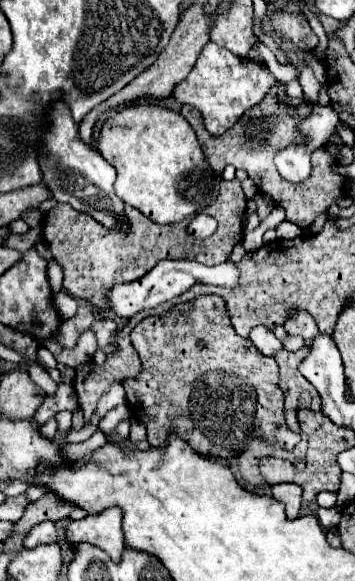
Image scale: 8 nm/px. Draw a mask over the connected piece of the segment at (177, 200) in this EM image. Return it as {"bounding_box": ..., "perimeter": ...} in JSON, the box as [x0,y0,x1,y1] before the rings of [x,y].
{"bounding_box":[96,102,220,224],"perimeter":[[[130,102],[114,110],[100,128],[96,148],[116,168],[116,196],[158,224],[190,220],[218,196],[220,176],[208,166],[192,126],[160,104]]]}

